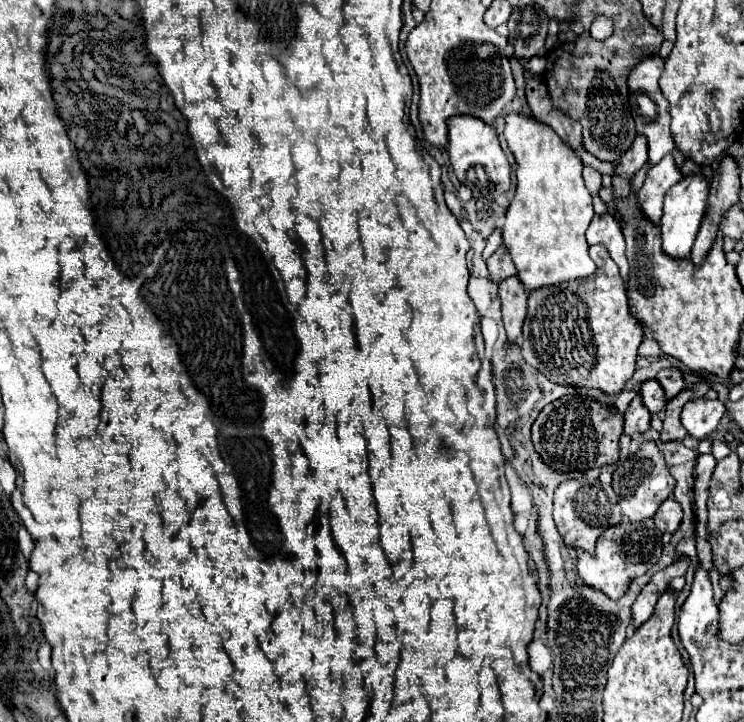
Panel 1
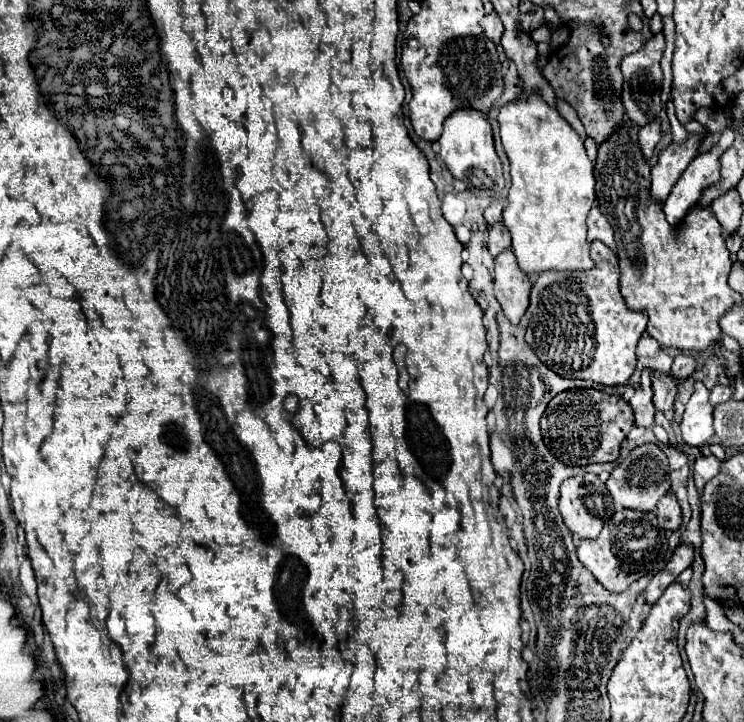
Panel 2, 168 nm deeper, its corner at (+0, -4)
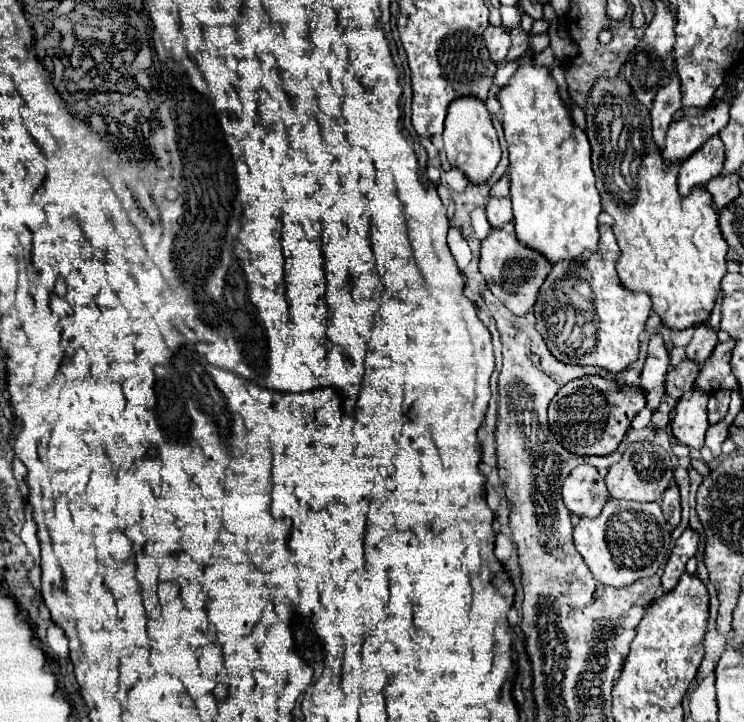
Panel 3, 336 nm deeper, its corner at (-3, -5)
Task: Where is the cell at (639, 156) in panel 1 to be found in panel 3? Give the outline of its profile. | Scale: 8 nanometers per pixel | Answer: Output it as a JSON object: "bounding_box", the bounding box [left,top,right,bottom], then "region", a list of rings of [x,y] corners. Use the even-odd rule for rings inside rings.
{"bounding_box":[651,74,681,150],"region":[[[673,74],[671,82],[659,90],[653,108],[651,108],[651,120],[653,120],[653,140],[659,144],[659,150],[663,150],[665,132],[671,124],[673,114],[681,108],[681,90],[679,90],[679,76]]]}

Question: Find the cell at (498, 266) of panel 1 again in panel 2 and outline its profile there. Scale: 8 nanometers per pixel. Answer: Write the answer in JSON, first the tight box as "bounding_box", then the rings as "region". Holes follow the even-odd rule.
{"bounding_box":[488,223,510,257],"region":[[[494,223],[492,227],[488,227],[488,249],[494,257],[502,253],[504,249],[510,249],[510,233],[506,225]]]}

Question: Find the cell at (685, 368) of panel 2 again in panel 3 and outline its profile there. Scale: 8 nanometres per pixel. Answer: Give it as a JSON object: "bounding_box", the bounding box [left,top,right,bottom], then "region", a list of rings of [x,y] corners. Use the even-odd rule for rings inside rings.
{"bounding_box":[687,324,717,364],"region":[[[709,324],[697,326],[697,330],[687,346],[687,360],[703,364],[711,356],[715,344],[717,344],[717,332],[711,330]]]}

